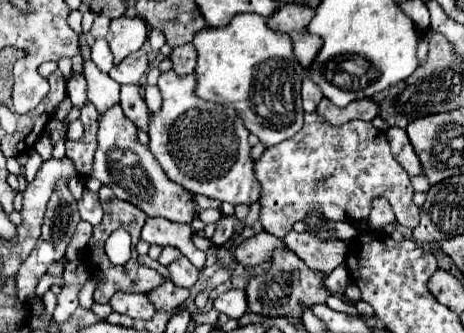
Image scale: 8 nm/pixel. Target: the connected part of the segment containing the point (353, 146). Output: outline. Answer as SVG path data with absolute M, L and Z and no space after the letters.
M306 113L302 129L294 137L262 153L254 163L254 177L260 183L260 225L280 239L314 211L332 221L366 219L370 203L378 195L390 201L398 225L414 229L420 223L420 209L412 203L410 175L392 157L384 131L378 131L370 121L356 119L334 127L318 113Z

